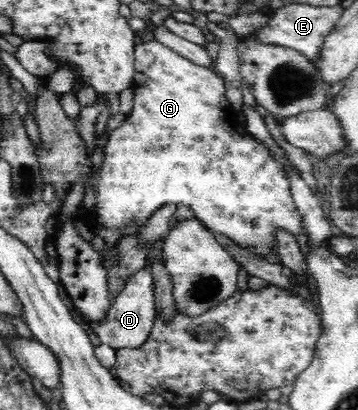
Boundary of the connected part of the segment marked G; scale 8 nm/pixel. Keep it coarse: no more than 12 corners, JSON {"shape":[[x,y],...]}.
{"shape":[[135,44],[96,225],[183,203],[251,255],[302,217],[215,69]]}

